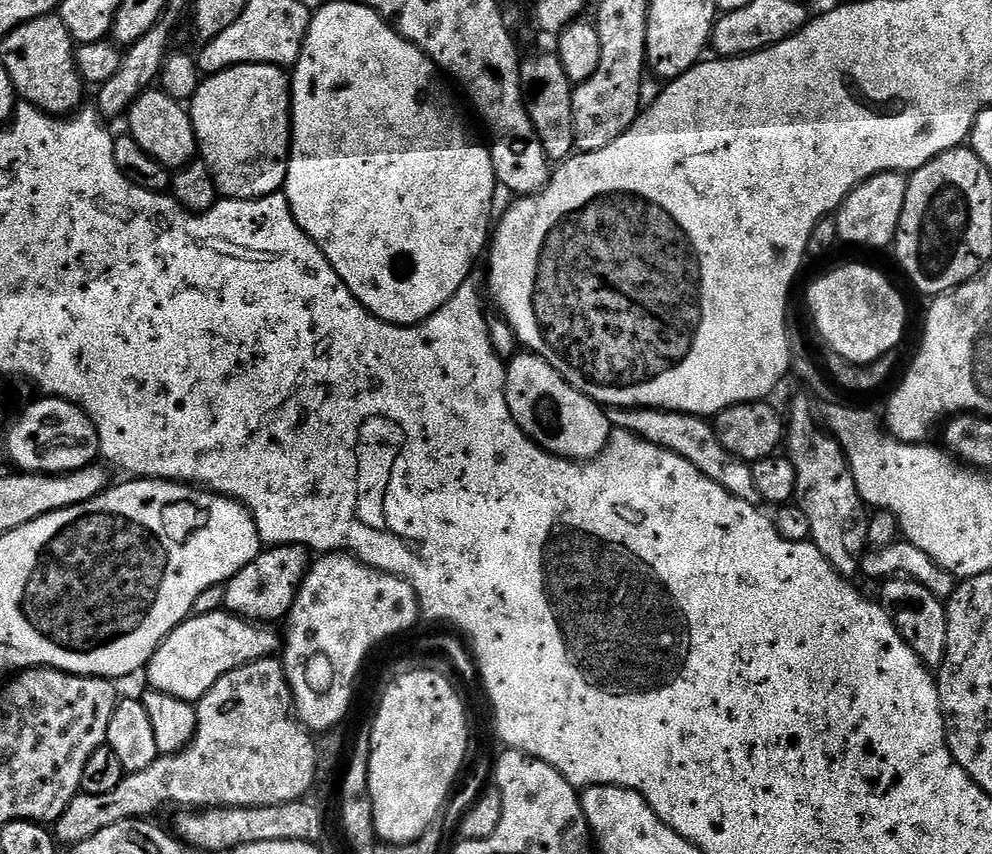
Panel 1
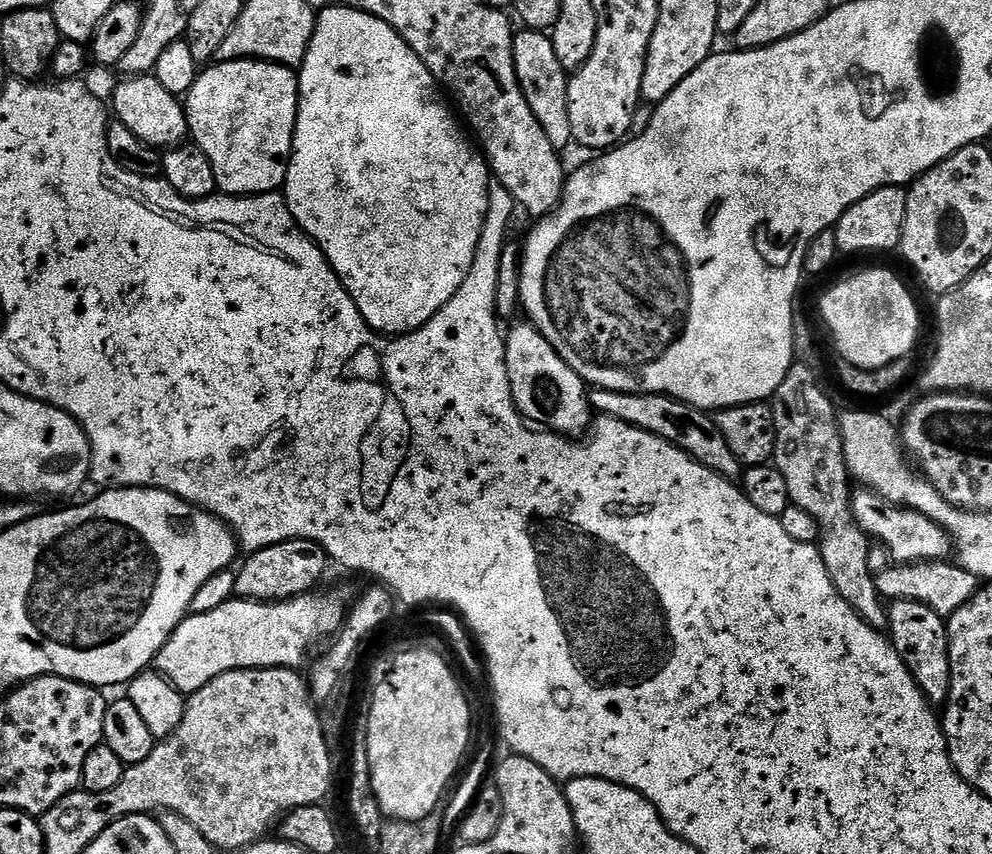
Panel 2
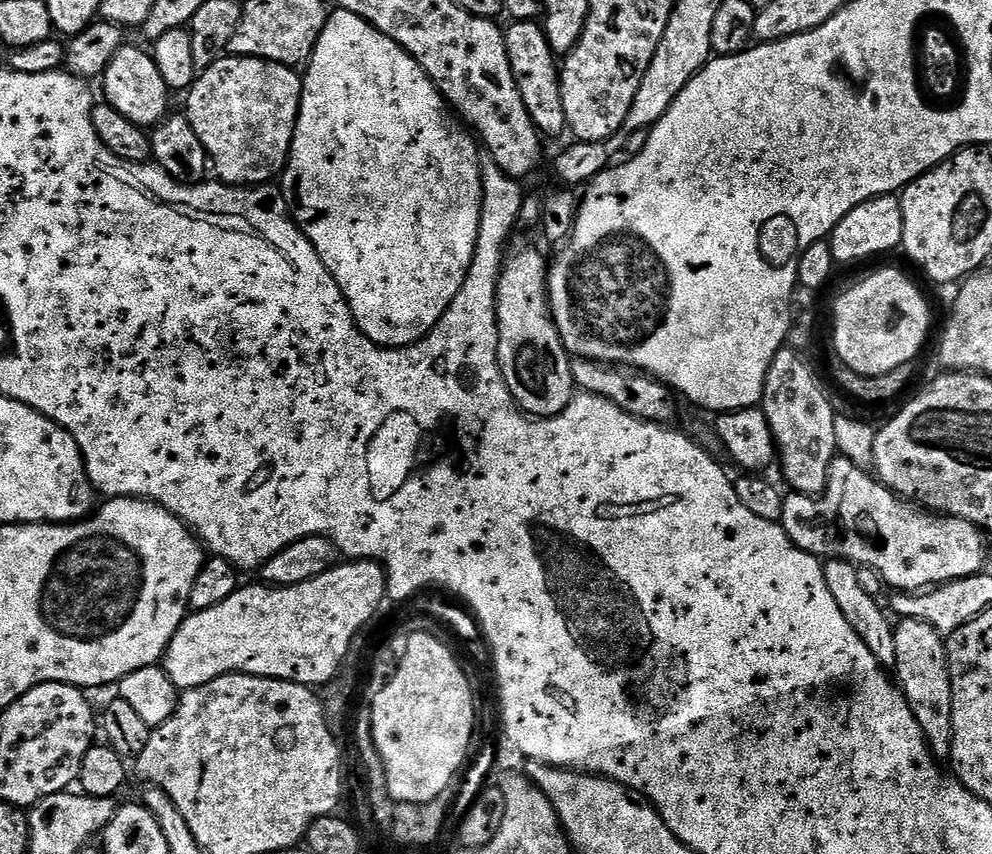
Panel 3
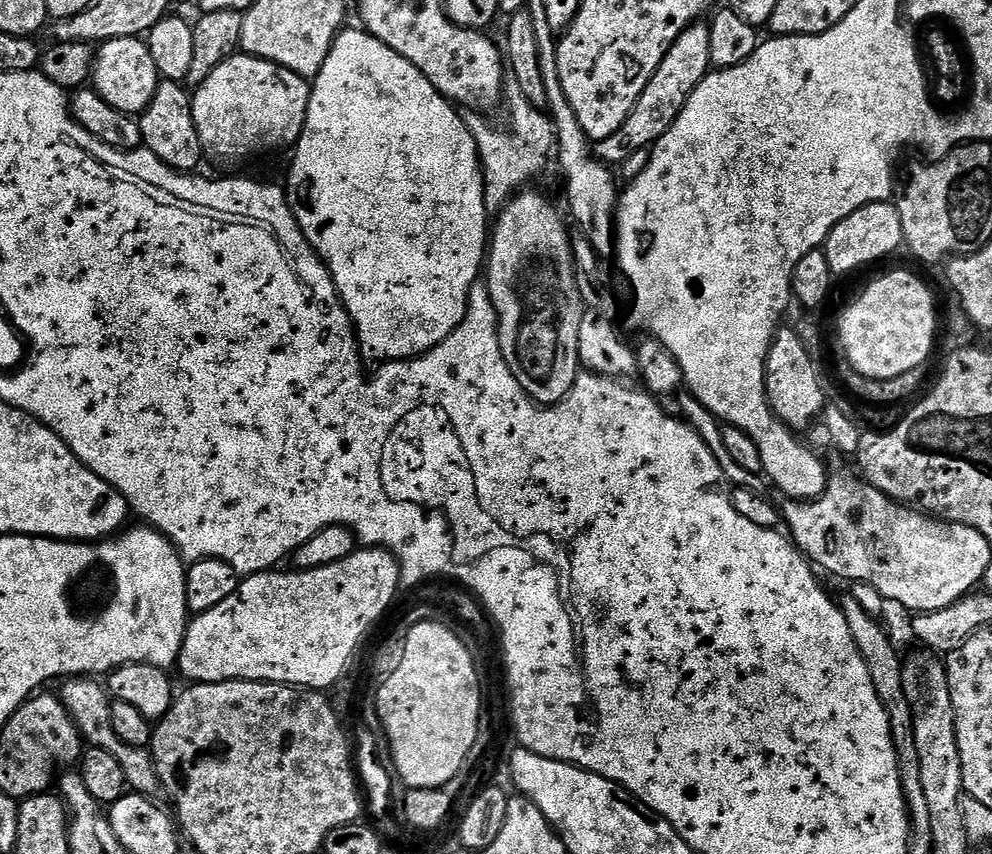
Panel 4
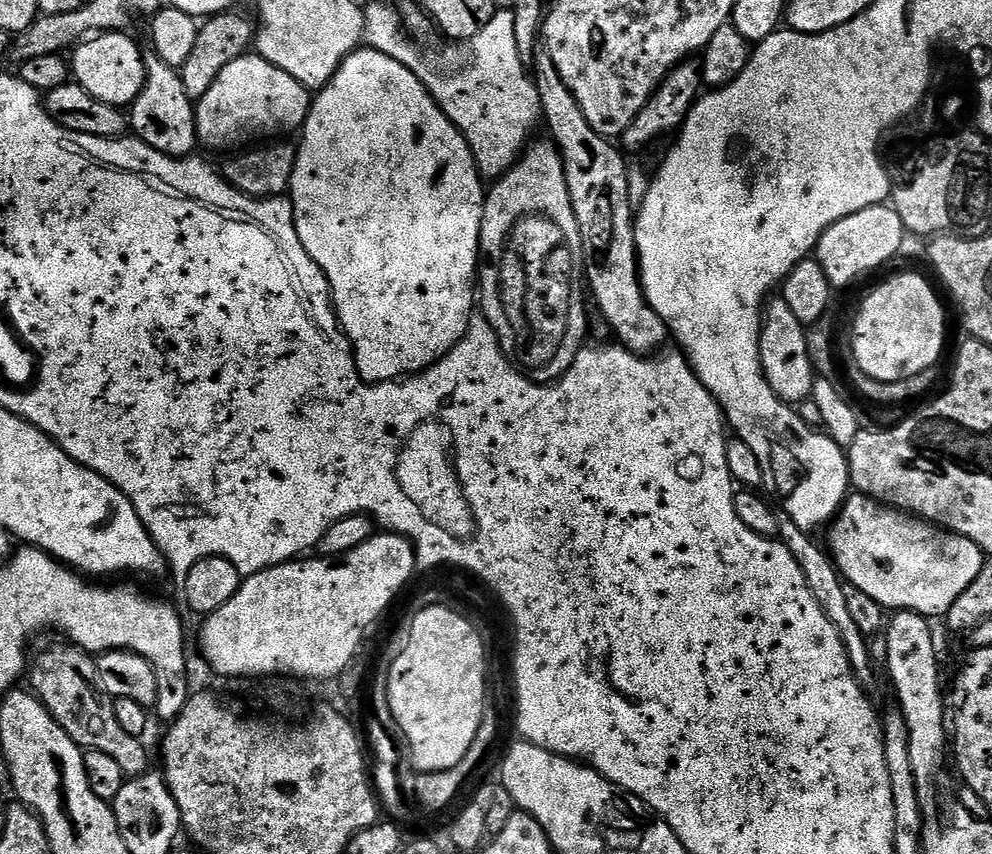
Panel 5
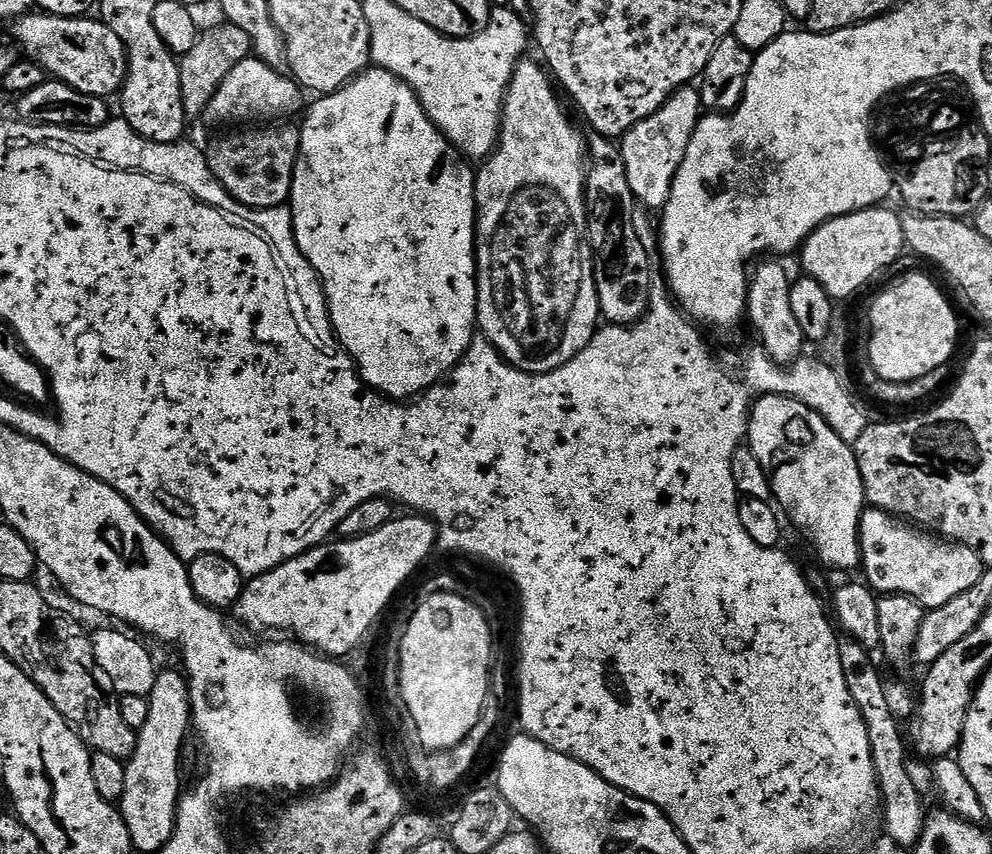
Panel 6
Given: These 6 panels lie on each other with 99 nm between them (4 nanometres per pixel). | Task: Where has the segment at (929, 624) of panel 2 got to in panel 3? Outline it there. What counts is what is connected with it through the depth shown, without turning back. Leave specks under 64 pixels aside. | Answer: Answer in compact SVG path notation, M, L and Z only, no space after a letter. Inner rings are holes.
M901 619L899 623L895 625L894 634L895 679L900 691L908 699L914 718L918 718L918 726L922 726L922 734L932 747L933 756L947 757L951 753L954 738L954 694L950 682L948 645L945 637L926 622Z

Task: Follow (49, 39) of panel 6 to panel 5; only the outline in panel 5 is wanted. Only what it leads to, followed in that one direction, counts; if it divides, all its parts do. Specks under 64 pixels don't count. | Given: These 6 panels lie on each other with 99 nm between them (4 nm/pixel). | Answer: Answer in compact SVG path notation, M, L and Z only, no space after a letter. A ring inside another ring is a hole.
M127 31L102 32L85 39L75 45L76 53L70 56L70 72L75 83L81 84L98 102L106 102L115 108L127 109L142 94L142 86L146 82L146 52L143 52L134 41L128 37Z

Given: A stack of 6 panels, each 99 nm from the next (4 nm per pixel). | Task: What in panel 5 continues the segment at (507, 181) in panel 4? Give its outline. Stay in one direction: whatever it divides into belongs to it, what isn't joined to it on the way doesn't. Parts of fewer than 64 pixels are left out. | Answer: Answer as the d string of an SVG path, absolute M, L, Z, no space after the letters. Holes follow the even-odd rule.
M384 4L364 8L364 39L367 47L402 62L424 83L436 105L466 138L485 181L499 180L524 155L542 113L535 79L518 54L512 11L493 11L488 25L467 45L468 57L457 68L439 68L422 49L415 48L399 15Z

